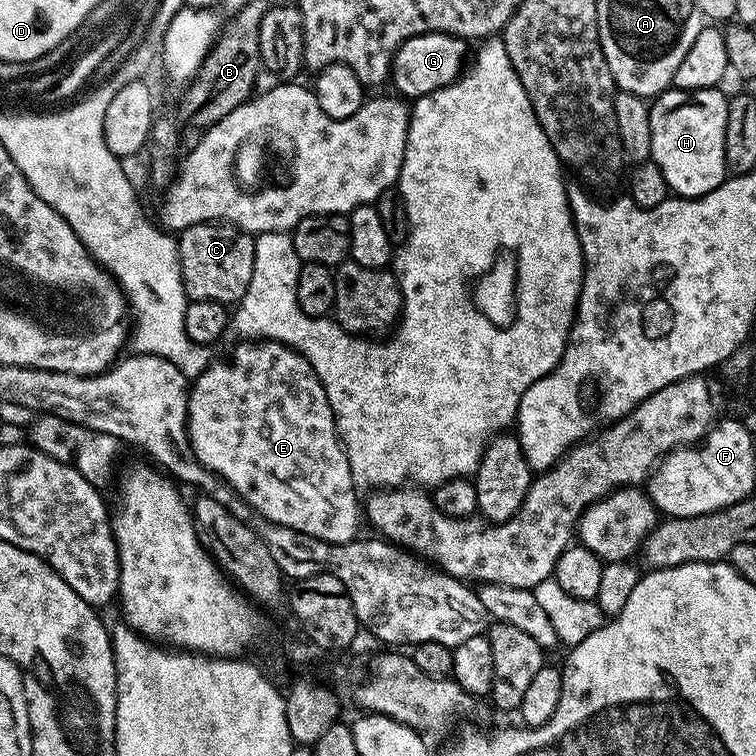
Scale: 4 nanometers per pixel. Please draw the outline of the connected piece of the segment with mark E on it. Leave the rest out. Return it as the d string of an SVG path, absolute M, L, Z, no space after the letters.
M265 340L263 342L240 342L237 348L225 360L213 359L200 376L191 381L188 394L188 440L192 443L194 454L203 468L209 468L216 475L223 478L234 491L244 499L250 507L267 520L274 520L282 526L290 526L290 530L298 530L302 534L310 534L319 540L331 544L348 544L357 539L362 524L362 504L356 501L358 484L351 480L350 462L344 453L344 445L340 443L340 436L336 432L336 419L330 410L330 402L326 398L326 390L322 390L322 382L318 382L318 374L314 374L314 366L305 356L287 348L279 340Z

